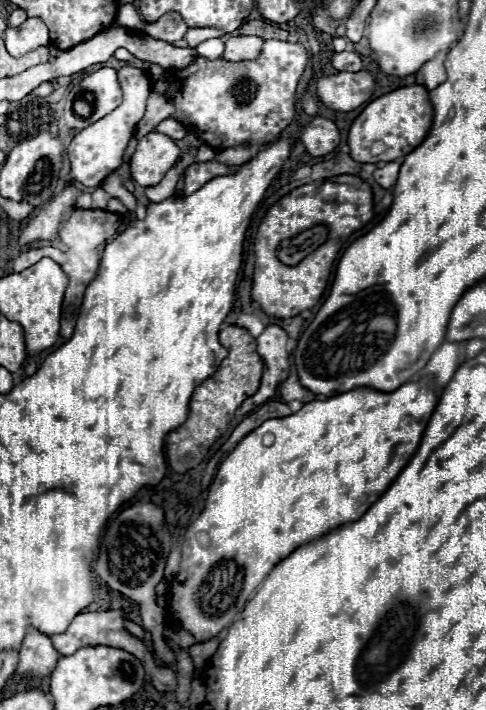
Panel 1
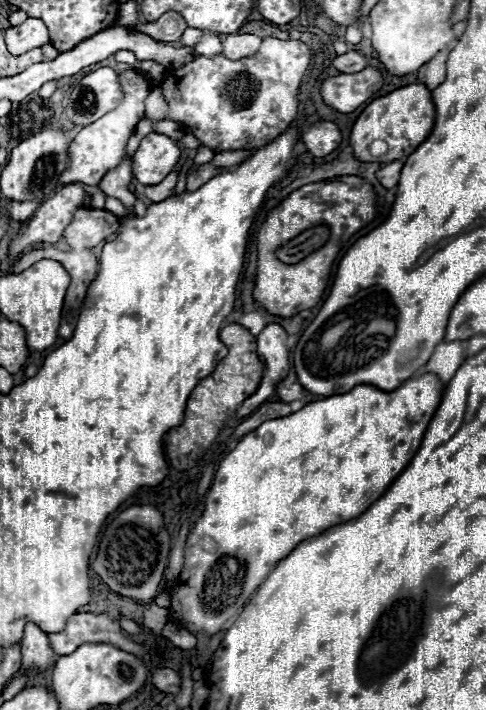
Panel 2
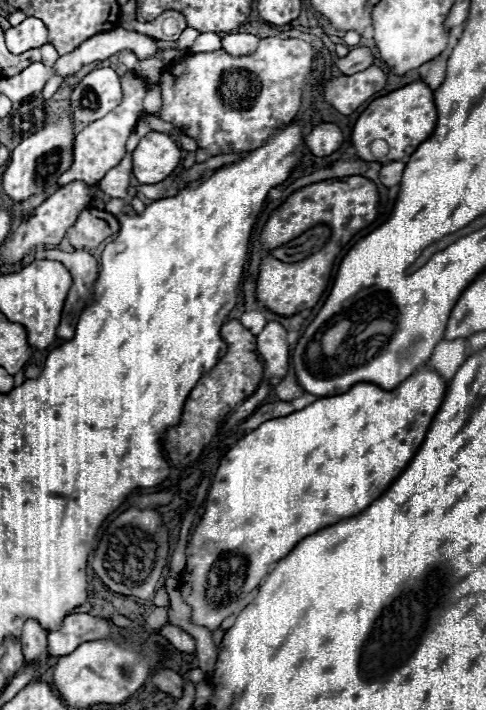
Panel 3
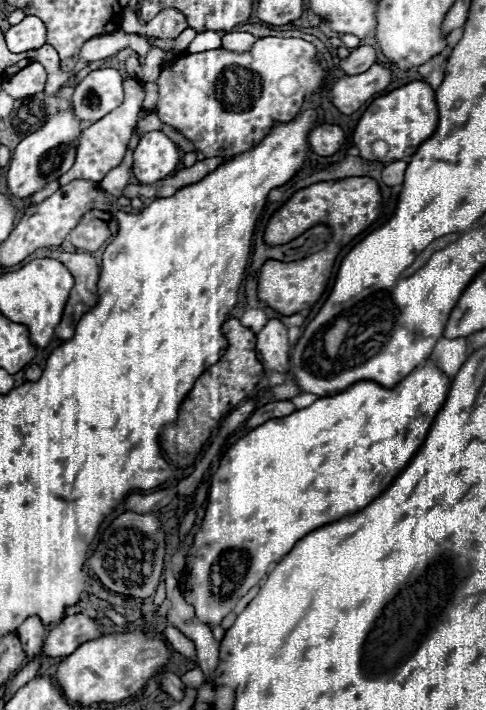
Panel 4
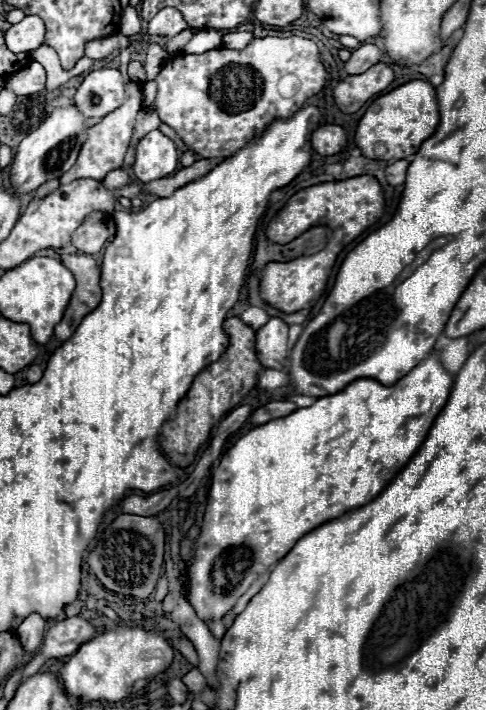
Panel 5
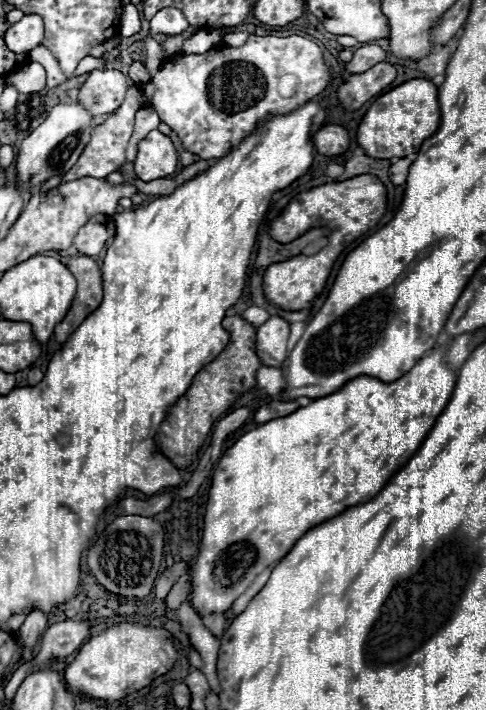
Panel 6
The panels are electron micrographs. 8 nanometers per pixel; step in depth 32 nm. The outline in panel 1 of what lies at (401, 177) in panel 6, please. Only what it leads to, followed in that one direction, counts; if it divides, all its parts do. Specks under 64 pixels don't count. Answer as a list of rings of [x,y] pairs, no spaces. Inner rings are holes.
[[[394,160],[394,162],[384,164],[382,168],[378,168],[378,170],[374,172],[376,182],[378,182],[382,188],[392,188],[392,186],[396,184],[396,178],[398,178],[398,172],[400,172],[400,166],[402,166],[402,160]]]

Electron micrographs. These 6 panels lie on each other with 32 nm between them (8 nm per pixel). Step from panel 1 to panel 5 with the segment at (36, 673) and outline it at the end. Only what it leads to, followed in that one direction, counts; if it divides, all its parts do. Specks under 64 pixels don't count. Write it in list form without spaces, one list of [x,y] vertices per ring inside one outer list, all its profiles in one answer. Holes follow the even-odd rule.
[[[38,612],[30,614],[18,626],[18,630],[16,630],[16,634],[18,634],[24,650],[28,650],[28,652],[36,652],[40,648],[40,642],[42,642],[44,632],[46,632],[46,620]]]

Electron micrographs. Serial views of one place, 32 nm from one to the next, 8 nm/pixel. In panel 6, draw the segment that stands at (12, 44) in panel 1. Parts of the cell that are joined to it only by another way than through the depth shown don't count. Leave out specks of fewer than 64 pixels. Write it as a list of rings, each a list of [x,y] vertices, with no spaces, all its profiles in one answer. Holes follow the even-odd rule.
[[[24,16],[22,20],[10,24],[4,40],[8,50],[12,50],[14,54],[26,54],[32,48],[40,46],[44,36],[44,24],[40,16]]]

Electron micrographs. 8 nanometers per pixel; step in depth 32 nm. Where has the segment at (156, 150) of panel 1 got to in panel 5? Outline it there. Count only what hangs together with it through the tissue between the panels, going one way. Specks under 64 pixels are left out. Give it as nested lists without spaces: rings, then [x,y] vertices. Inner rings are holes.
[[[160,130],[148,132],[136,146],[134,174],[140,182],[152,182],[170,176],[178,166],[178,150],[174,142]]]

